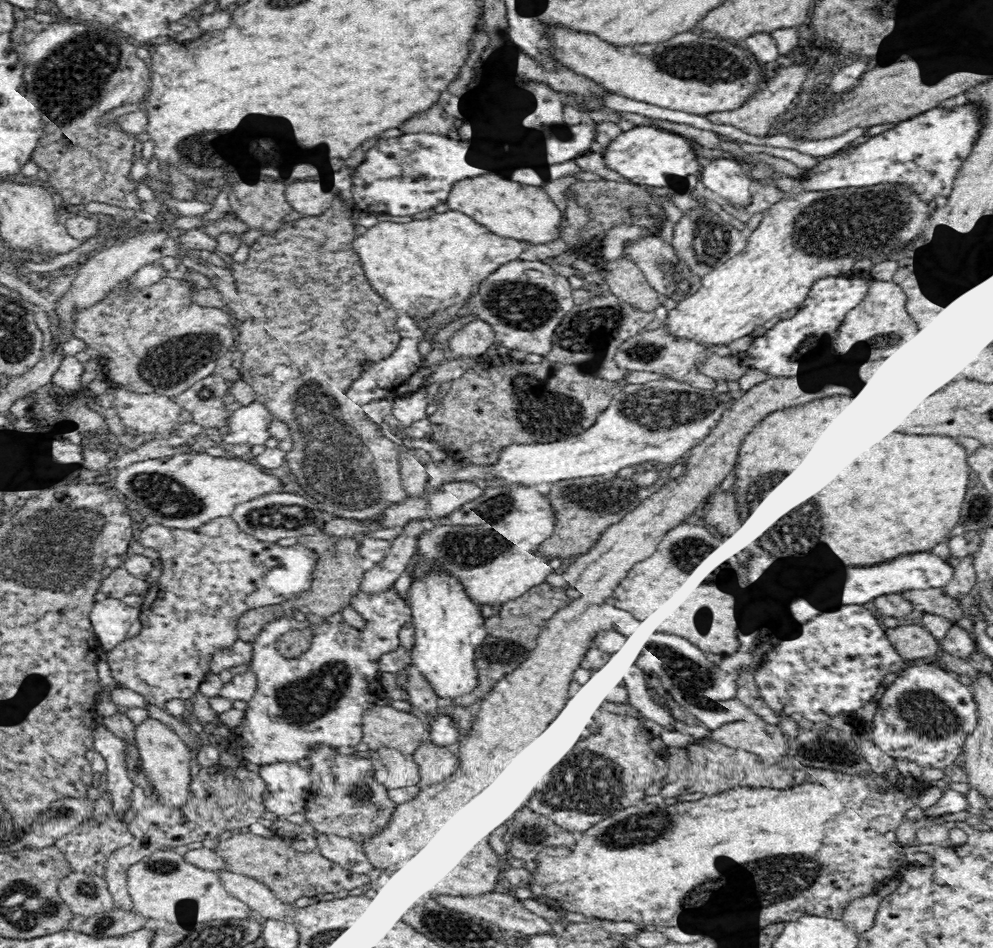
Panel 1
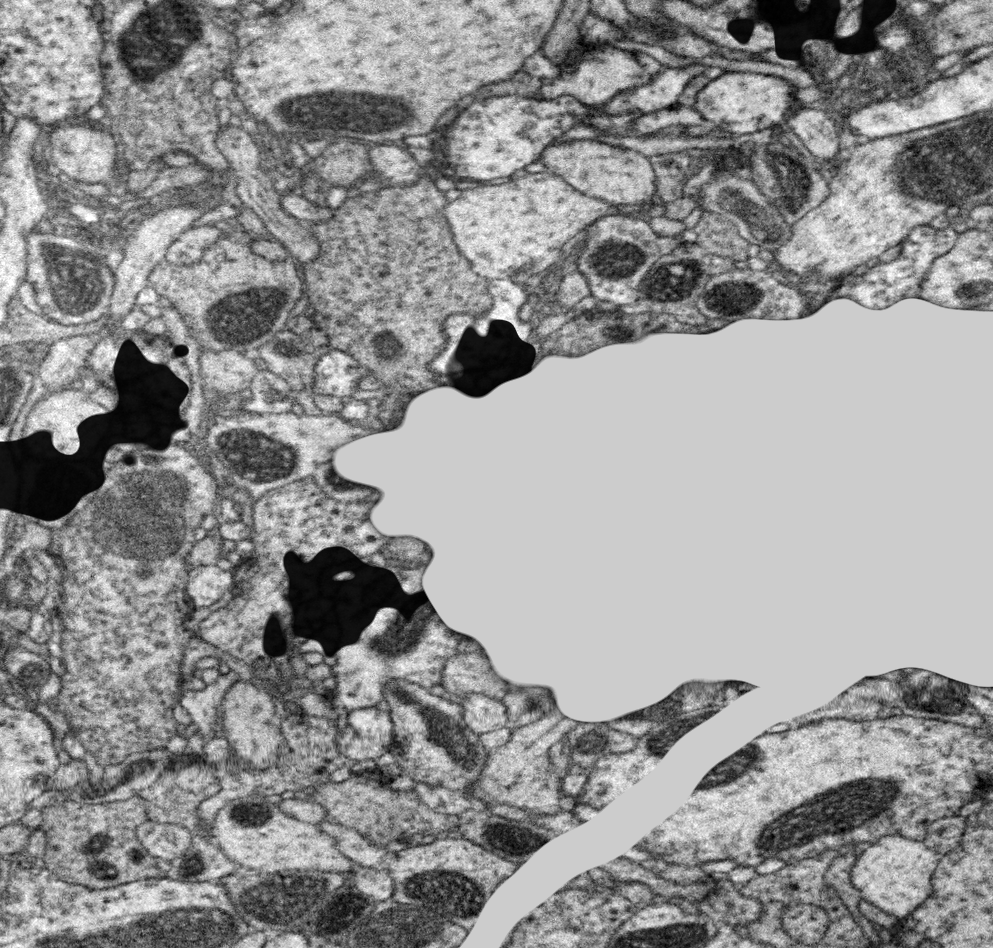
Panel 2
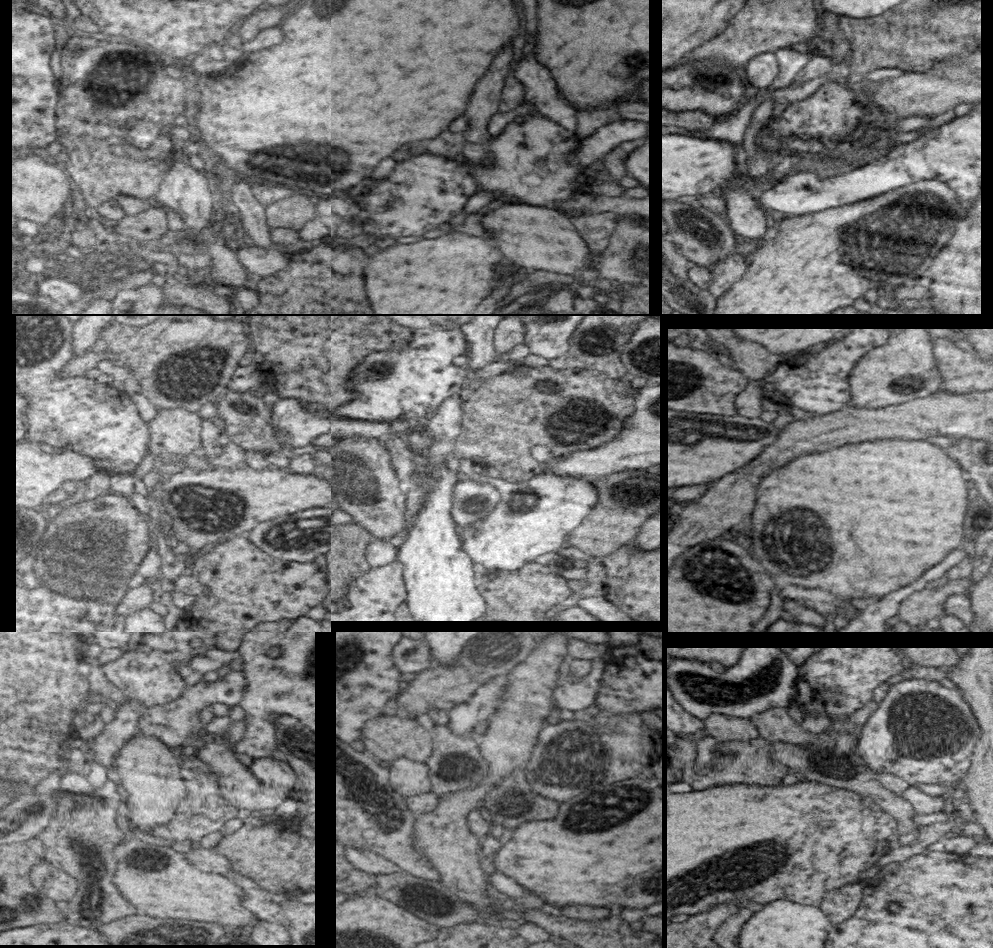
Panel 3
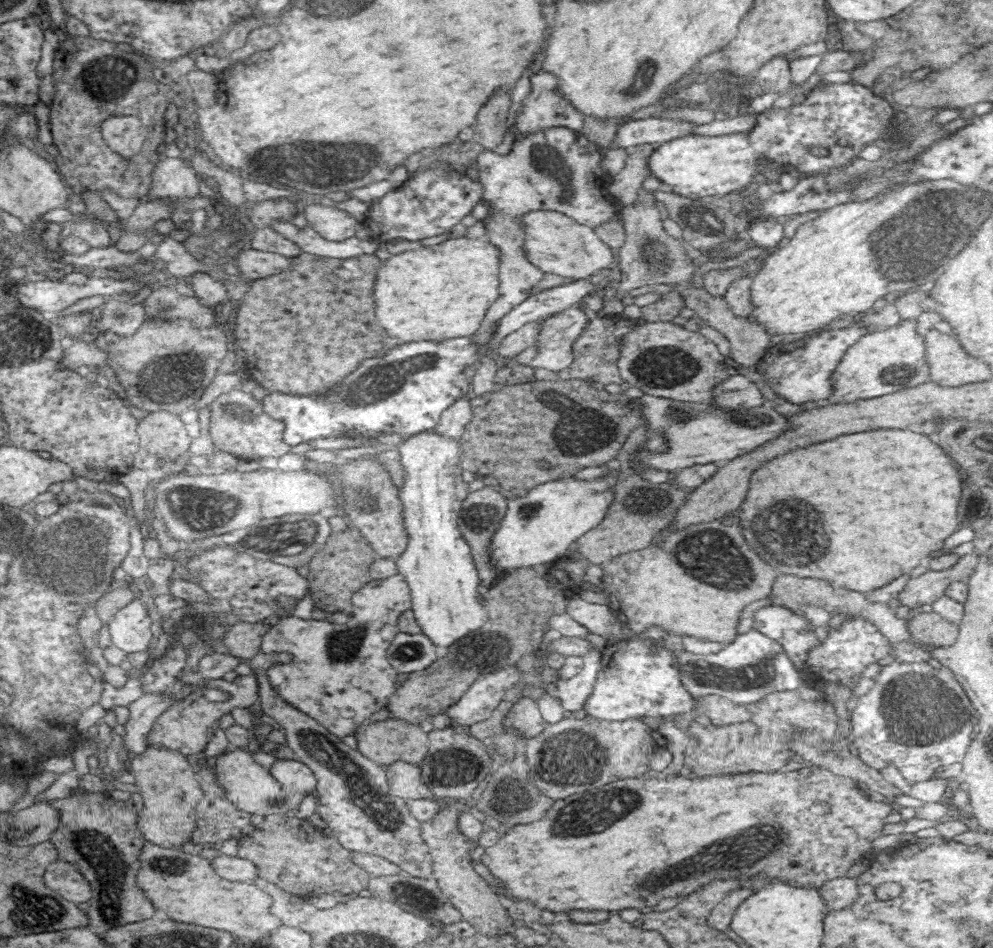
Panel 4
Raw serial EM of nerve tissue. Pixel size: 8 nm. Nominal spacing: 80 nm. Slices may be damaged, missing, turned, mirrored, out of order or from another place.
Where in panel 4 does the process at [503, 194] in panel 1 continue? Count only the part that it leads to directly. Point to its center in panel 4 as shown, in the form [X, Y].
[553, 242]

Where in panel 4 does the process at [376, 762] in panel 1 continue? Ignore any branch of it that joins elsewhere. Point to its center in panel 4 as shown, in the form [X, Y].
[405, 779]

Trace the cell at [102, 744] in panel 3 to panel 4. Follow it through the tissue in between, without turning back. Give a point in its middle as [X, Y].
[144, 712]

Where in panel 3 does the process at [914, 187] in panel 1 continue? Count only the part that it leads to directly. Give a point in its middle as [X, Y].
[960, 154]

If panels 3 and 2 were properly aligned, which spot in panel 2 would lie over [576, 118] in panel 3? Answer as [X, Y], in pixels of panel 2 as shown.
[652, 58]

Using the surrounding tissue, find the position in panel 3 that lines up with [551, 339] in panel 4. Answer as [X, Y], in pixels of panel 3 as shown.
[549, 327]

